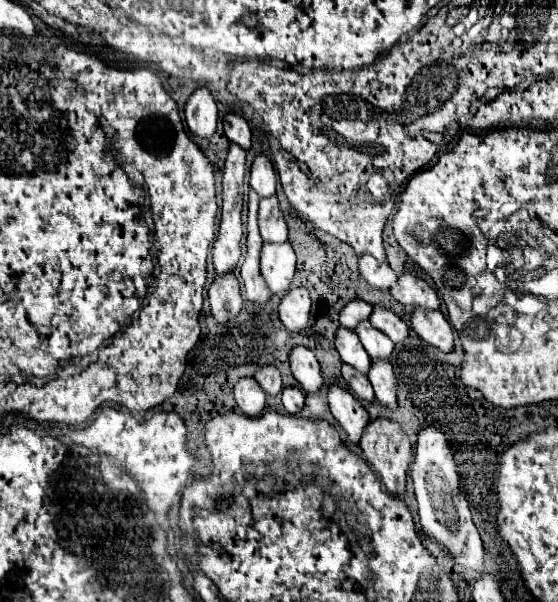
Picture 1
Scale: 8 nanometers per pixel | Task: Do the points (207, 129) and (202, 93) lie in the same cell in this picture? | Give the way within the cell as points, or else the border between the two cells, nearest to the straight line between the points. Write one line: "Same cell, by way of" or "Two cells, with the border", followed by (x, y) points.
Same cell, by way of (203, 125)

